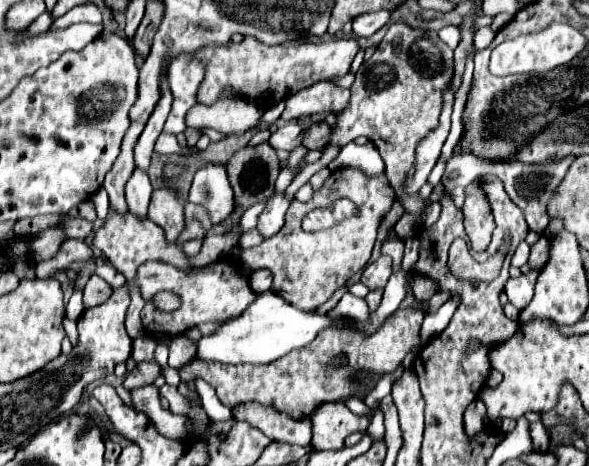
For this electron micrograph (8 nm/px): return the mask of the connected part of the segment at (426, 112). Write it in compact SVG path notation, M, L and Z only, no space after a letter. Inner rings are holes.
M393 22L373 56L355 74L349 106L337 114L335 126L331 126L331 138L327 146L345 146L359 136L365 136L377 146L381 158L385 160L387 178L395 188L399 204L409 214L423 214L421 210L431 206L429 198L423 198L419 192L407 198L403 184L407 180L407 172L415 164L417 146L431 130L439 126L443 92L449 88L453 74L453 50L439 40L437 32Z

